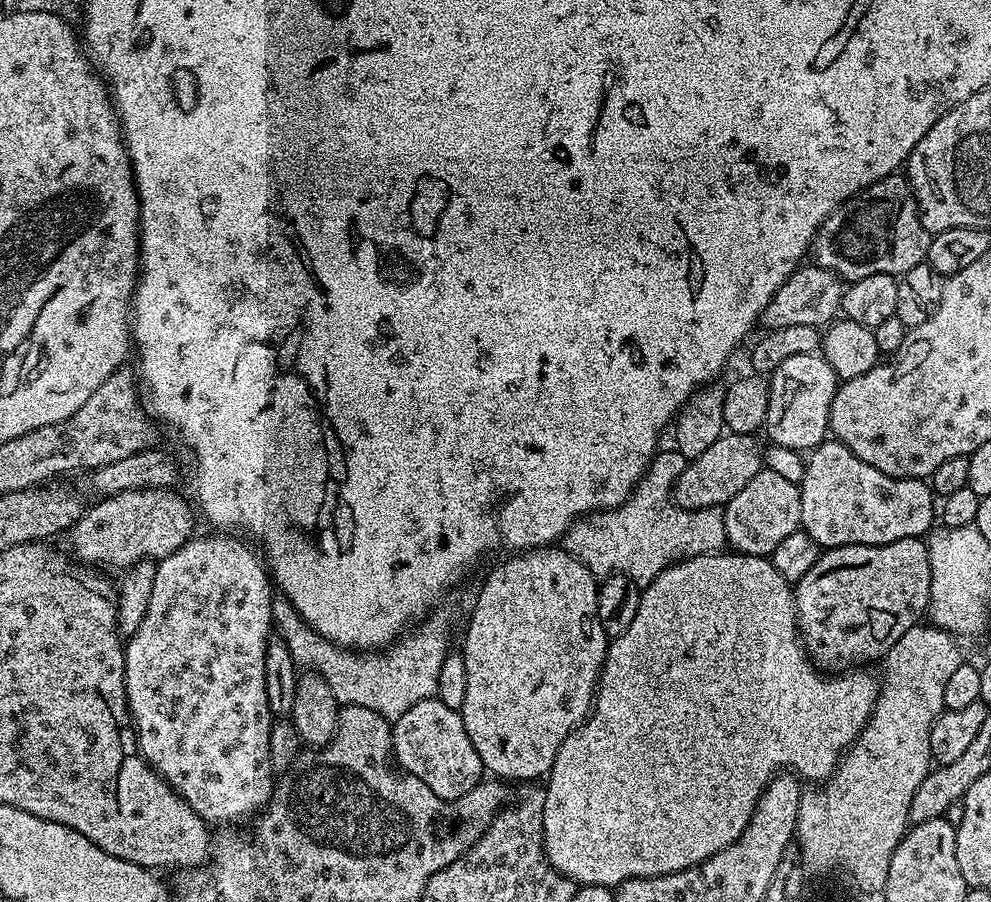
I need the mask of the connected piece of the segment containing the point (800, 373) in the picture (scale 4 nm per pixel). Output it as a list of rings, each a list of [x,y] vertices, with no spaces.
[[[820,352],[794,354],[794,358],[786,358],[782,366],[770,373],[768,380],[769,409],[763,425],[768,430],[767,439],[778,446],[790,446],[799,453],[823,444],[830,436],[830,406],[837,387],[834,366],[830,366]]]

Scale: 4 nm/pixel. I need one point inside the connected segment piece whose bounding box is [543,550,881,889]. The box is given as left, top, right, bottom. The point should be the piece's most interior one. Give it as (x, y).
(710, 693)

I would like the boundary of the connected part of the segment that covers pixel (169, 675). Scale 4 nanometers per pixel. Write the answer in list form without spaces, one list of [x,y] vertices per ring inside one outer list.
[[[200,534],[193,535],[192,539],[187,540],[186,543],[178,550],[174,550],[174,554],[164,557],[163,560],[159,561],[156,565],[156,574],[154,576],[154,594],[150,596],[150,606],[146,612],[146,618],[142,620],[140,626],[136,632],[131,633],[130,639],[124,644],[124,689],[128,695],[128,710],[130,713],[131,723],[134,725],[134,740],[138,745],[139,755],[143,757],[145,761],[163,779],[171,785],[173,789],[189,805],[192,809],[198,813],[205,822],[213,822],[212,820],[228,820],[224,822],[240,822],[232,820],[240,820],[243,816],[249,816],[248,818],[255,817],[257,813],[263,809],[264,805],[268,803],[268,799],[272,796],[272,789],[274,787],[274,769],[272,767],[272,755],[270,754],[270,732],[274,723],[274,713],[272,707],[268,705],[267,690],[266,690],[266,654],[268,650],[268,641],[273,635],[272,632],[272,588],[274,592],[274,584],[270,579],[269,569],[266,567],[265,561],[255,556],[242,541],[239,540],[239,535],[236,534],[220,534],[224,536],[200,536]]]

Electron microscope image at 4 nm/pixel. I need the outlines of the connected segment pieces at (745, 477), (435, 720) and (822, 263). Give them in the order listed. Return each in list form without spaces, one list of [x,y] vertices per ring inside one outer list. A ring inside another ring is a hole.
[[[725,431],[703,454],[691,457],[676,480],[674,499],[684,508],[718,508],[727,504],[754,474],[765,467],[764,448],[755,435]]]
[[[436,696],[424,699],[395,719],[395,761],[402,770],[426,782],[434,794],[444,800],[456,800],[480,783],[484,767],[470,740],[463,715],[440,699]]]
[[[893,174],[863,188],[845,204],[840,204],[816,229],[811,259],[819,268],[830,270],[848,282],[874,274],[897,278],[928,259],[932,236],[922,226],[916,195],[903,175]]]

